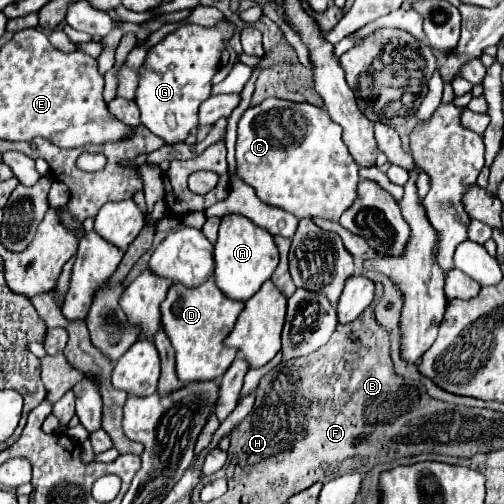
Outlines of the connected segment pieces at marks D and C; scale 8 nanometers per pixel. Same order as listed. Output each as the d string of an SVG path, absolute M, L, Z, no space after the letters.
M208 278L202 286L188 288L184 284L172 284L166 300L160 306L162 328L168 334L176 350L176 372L182 384L200 382L200 380L218 380L224 376L228 366L234 362L236 350L222 346L222 340L232 332L244 302L228 300L214 278Z
M276 98L250 106L242 114L236 140L236 174L254 188L262 202L278 206L296 218L316 216L326 220L340 220L342 212L356 200L356 184L360 180L358 164L342 142L342 128L330 120L324 108Z

